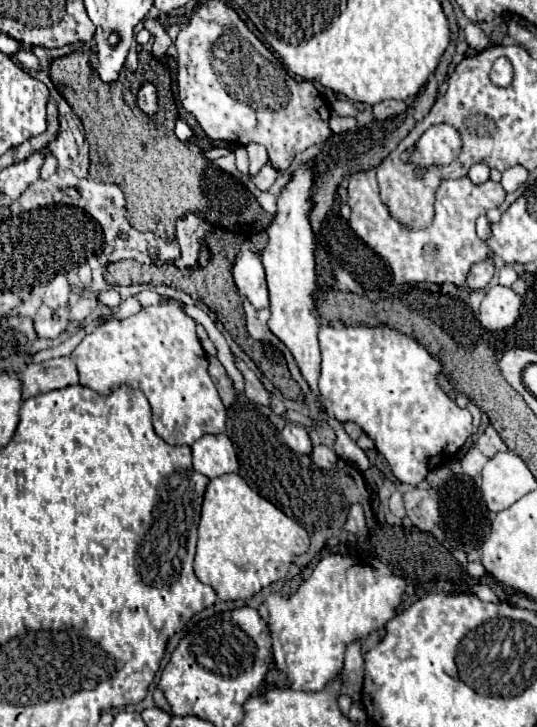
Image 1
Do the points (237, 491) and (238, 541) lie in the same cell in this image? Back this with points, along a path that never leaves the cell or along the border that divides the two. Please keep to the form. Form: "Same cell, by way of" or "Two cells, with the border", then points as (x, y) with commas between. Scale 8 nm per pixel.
Same cell, by way of (240, 518)

